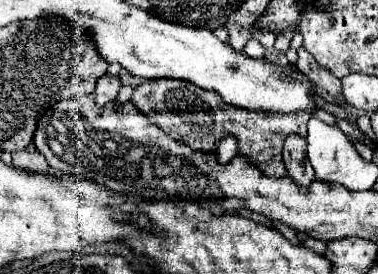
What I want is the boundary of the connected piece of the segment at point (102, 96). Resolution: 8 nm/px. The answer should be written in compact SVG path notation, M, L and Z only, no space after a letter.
M104 75L104 77L100 77L100 81L96 83L96 89L94 89L96 105L104 107L106 103L114 101L116 95L120 93L120 87L122 87L122 81L120 81L118 75Z

